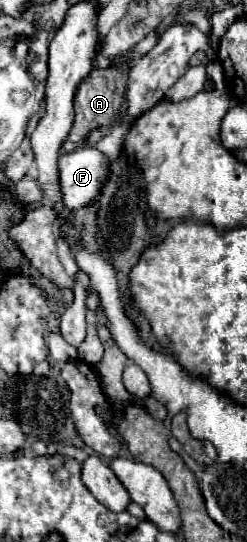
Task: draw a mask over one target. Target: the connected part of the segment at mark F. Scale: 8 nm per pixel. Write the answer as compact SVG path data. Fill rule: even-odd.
M81 147L59 157L59 187L67 209L87 207L95 201L107 179L105 157L95 147Z

